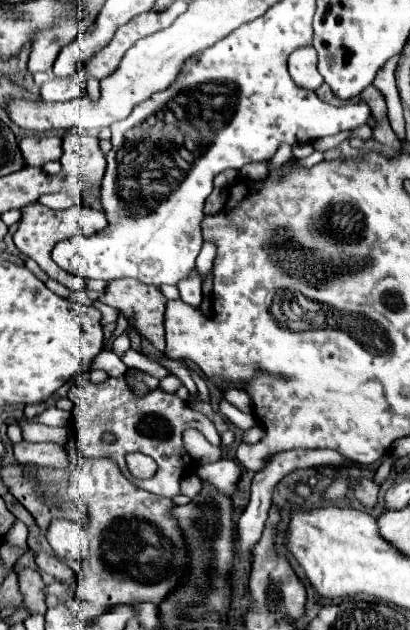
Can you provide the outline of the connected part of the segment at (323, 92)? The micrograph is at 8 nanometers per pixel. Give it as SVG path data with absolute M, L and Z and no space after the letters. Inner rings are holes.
M323 83L323 85L318 90L316 90L316 94L320 99L334 106L342 106L349 103L355 104L356 102L354 102L354 100L357 101L357 97L351 98L349 100L342 100L338 98L326 83Z

